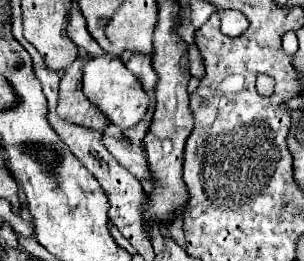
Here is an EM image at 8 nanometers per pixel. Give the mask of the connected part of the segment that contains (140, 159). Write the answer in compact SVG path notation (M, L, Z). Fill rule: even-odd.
M102 135L102 141L106 149L116 157L116 161L126 167L134 177L138 179L150 179L148 175L148 161L144 157L144 149L140 145L130 143L128 139L114 139L108 135Z

